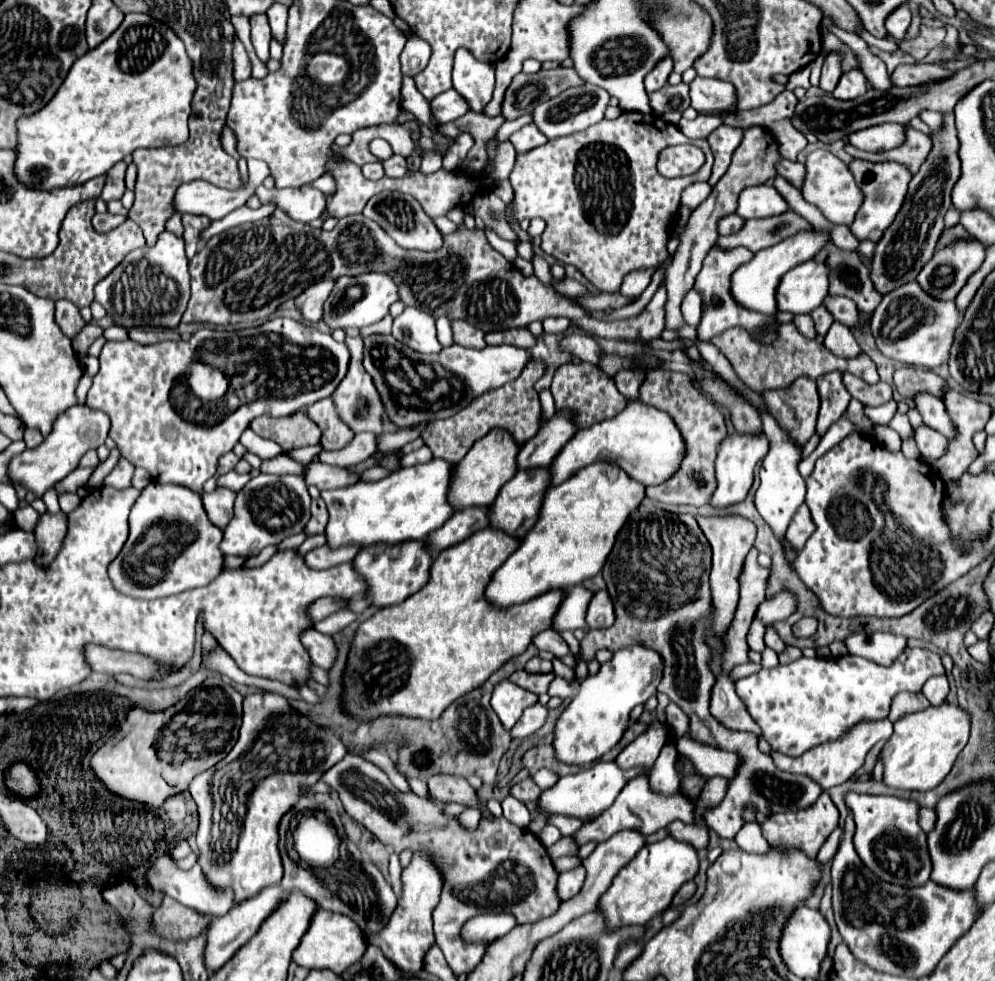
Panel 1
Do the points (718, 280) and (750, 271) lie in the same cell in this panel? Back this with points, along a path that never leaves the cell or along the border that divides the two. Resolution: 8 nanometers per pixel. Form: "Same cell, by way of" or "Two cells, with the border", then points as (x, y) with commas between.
Two cells, with the border (754, 253), (751, 261), (739, 266), (739, 269), (735, 270), (734, 275), (731, 276), (730, 293), (735, 302), (740, 303), (743, 308), (771, 316)

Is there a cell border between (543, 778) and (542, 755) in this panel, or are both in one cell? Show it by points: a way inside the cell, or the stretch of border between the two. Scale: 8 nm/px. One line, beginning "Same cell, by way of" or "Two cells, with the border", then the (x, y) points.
Two cells, with the border (531, 776), (534, 775), (534, 773), (537, 773), (539, 770), (546, 768), (548, 769), (548, 771), (554, 773), (554, 775), (557, 775), (558, 777)

